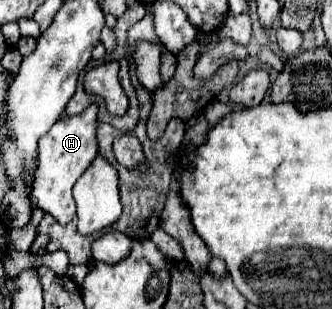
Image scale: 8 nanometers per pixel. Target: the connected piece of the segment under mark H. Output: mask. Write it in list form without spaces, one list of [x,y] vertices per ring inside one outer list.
[[[91,103],[81,115],[61,117],[49,129],[49,133],[39,139],[39,167],[33,183],[33,199],[43,213],[53,215],[61,225],[69,223],[75,217],[75,201],[71,193],[73,185],[99,153],[95,137],[97,127],[97,105]]]

